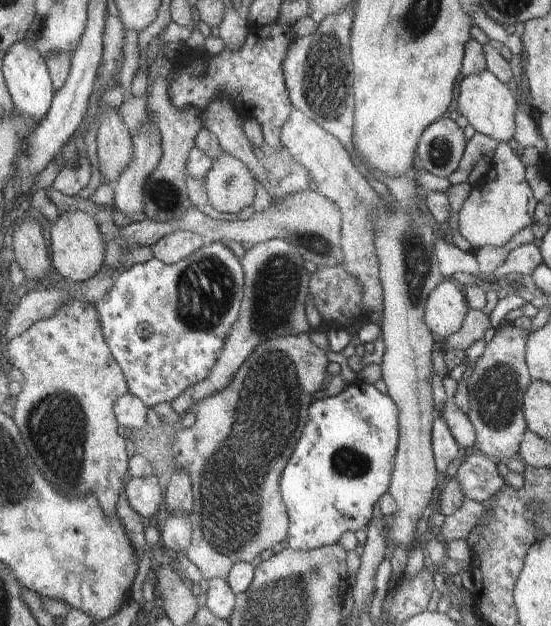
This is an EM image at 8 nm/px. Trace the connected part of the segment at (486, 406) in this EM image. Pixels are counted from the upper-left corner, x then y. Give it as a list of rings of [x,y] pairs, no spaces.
[[[513,323],[495,332],[493,339],[486,344],[483,356],[474,362],[474,370],[466,381],[469,412],[467,418],[475,429],[475,447],[478,452],[500,462],[512,460],[520,448],[522,436],[528,426],[523,414],[524,394],[533,382],[525,362],[527,331]]]

